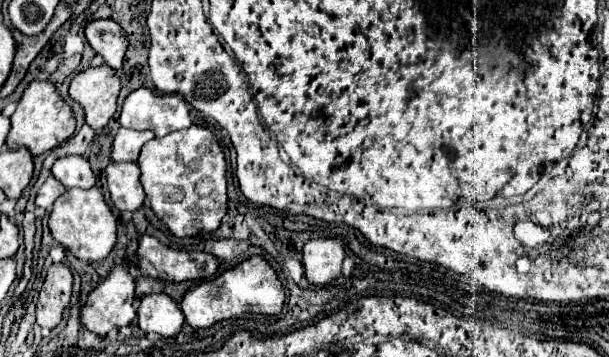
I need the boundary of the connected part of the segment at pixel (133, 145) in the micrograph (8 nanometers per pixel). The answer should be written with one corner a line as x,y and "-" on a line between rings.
120,127
120,131
114,137
114,145
112,145
112,161
116,163
136,161
142,145
150,139
154,139
152,131
136,131
136,129

